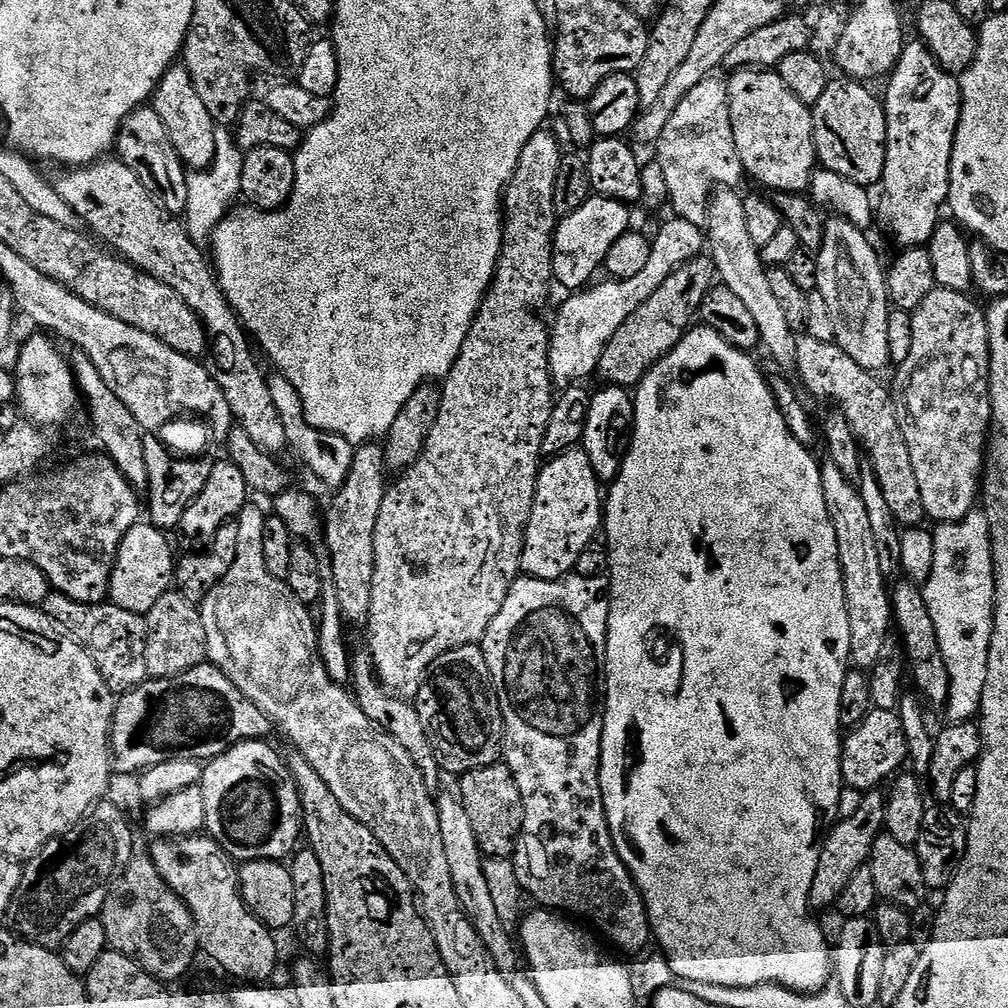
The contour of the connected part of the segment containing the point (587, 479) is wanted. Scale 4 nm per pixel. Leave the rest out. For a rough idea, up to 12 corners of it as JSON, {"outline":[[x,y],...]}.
{"outline":[[583,447],[540,469],[523,575],[562,580],[602,528]]}

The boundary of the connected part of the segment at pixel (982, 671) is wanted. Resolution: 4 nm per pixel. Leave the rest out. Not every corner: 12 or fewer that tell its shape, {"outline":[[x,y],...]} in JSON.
{"outline":[[983,511],[936,524],[922,591],[950,674],[980,710],[996,613]]}

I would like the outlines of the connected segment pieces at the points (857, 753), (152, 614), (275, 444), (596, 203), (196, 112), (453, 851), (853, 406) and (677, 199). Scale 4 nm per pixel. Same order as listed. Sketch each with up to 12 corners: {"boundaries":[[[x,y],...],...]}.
{"boundaries":[[[873,707],[842,740],[842,774],[879,789],[909,763],[899,711]],[[169,590],[146,614],[152,678],[208,660],[197,605]],[[119,158],[56,193],[208,331],[210,371],[263,452],[288,448],[268,376],[187,227]],[[594,194],[557,223],[552,274],[583,289],[629,231],[629,205]],[[177,62],[150,107],[189,170],[216,161],[217,123]],[[459,795],[438,800],[460,905],[504,973],[518,948],[498,918],[486,860]],[[804,334],[795,375],[833,400],[901,526],[926,517],[891,391]],[[728,88],[690,90],[656,143],[669,203],[703,227],[744,171]]]}

